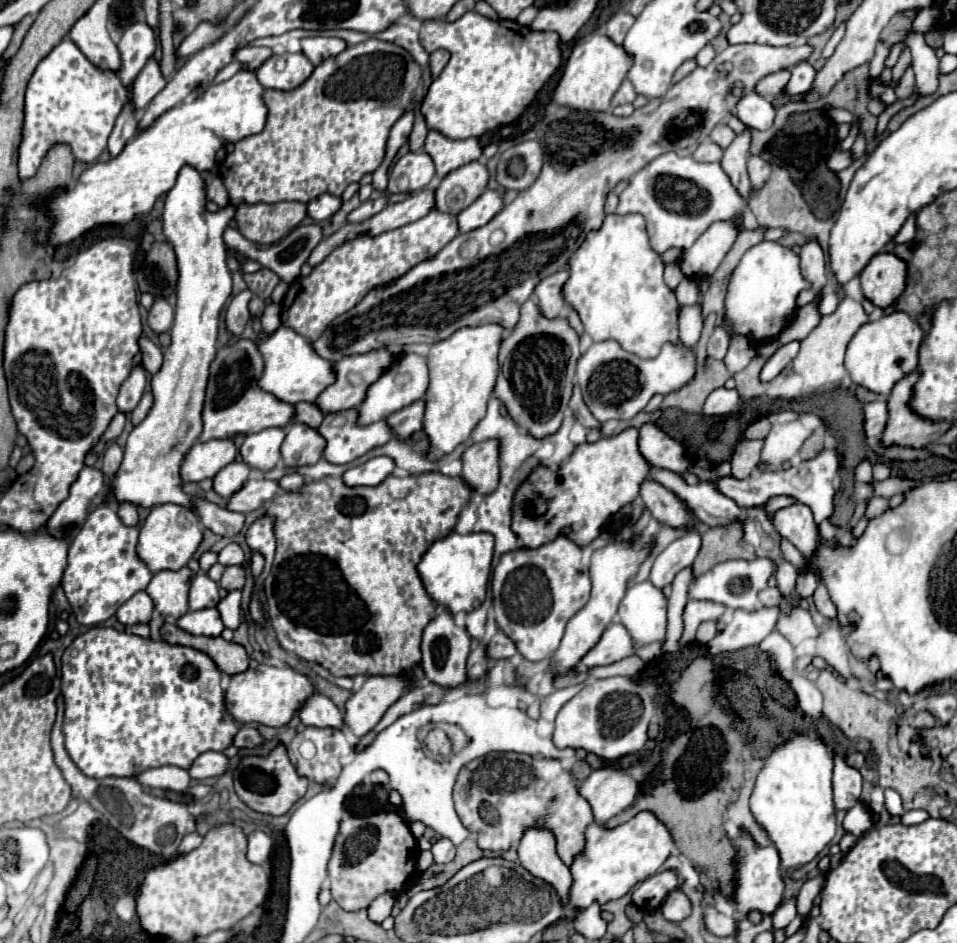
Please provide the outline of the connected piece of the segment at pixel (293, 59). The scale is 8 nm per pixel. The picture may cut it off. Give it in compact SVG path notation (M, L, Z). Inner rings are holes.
M282 53L272 55L256 69L258 81L264 87L290 91L302 85L310 77L310 61L304 53Z

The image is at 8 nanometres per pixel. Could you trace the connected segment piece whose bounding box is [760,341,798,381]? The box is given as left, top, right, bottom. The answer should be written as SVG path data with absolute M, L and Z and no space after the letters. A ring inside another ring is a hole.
M790 341L786 345L782 345L764 365L762 373L760 373L760 379L762 381L772 381L784 367L788 367L788 363L796 357L798 353L798 341Z

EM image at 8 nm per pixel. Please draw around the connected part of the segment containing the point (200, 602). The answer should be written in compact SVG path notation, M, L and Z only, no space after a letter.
M204 571L196 573L190 587L190 609L196 611L206 607L216 607L218 601L220 601L218 583L214 583Z

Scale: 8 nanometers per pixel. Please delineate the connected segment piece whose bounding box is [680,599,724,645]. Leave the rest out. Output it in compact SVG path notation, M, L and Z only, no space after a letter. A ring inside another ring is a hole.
M688 599L684 613L682 613L682 621L684 621L684 633L680 643L682 645L690 645L696 637L696 629L700 623L704 621L716 621L720 615L724 613L724 605L712 603L712 601L694 601Z

